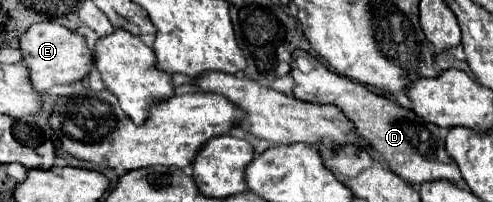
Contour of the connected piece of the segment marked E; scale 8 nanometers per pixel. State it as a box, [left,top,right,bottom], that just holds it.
[21,22,95,92]

